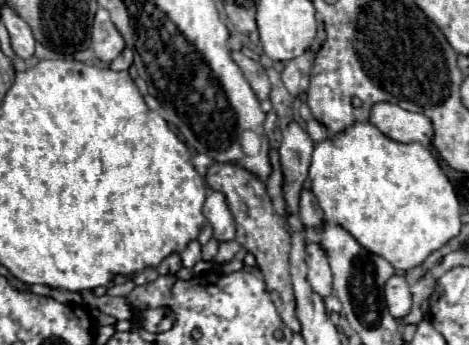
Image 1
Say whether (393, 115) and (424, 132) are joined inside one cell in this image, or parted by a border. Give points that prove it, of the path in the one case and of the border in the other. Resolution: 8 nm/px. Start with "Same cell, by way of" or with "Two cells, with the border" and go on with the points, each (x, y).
Same cell, by way of (408, 127)

